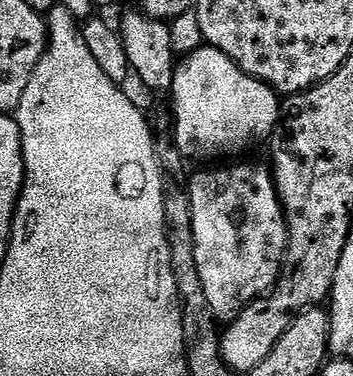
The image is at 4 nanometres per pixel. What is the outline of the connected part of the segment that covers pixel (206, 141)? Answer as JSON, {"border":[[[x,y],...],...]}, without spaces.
{"border":[[[201,48],[183,61],[181,58],[174,70],[172,136],[183,157],[238,153],[266,136],[269,138],[284,113],[279,94],[270,85],[245,73],[227,53]]]}

